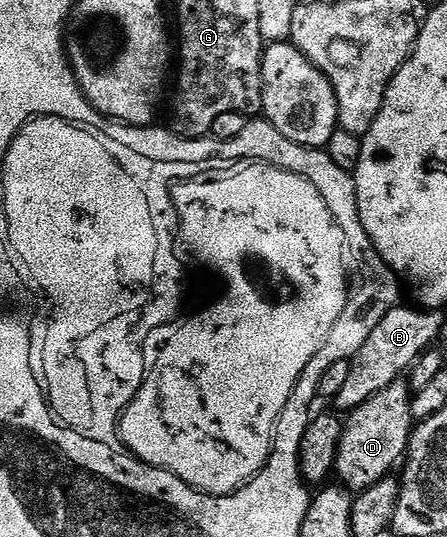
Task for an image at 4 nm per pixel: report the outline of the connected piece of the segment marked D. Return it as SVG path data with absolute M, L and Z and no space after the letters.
M401 380L391 383L383 388L383 392L371 396L371 400L364 402L358 410L352 411L344 419L344 424L335 474L336 477L341 477L339 482L342 487L360 492L379 484L379 480L390 477L406 457L409 436L415 425L411 412L410 387Z

